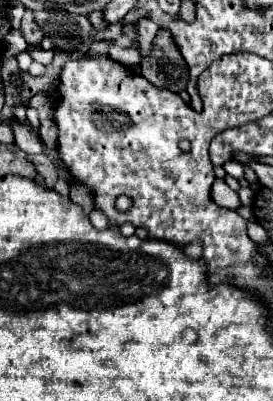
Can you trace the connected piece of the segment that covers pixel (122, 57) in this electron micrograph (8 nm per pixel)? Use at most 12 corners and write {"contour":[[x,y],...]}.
{"contour":[[110,43],[108,55],[114,61],[138,69],[136,47],[122,49]]}

